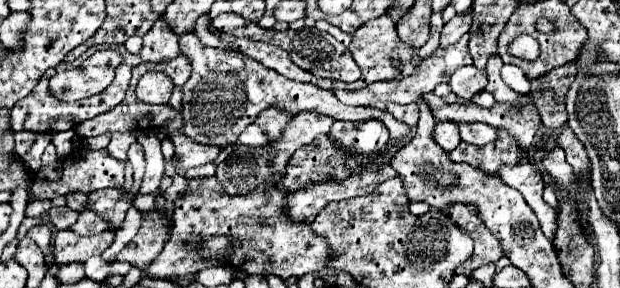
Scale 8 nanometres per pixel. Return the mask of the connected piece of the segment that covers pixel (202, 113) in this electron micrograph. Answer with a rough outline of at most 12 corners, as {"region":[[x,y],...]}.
{"region":[[180,35],[192,63],[186,133],[236,143],[268,105],[344,121],[374,117],[396,143],[412,125],[348,107],[240,51]]}

